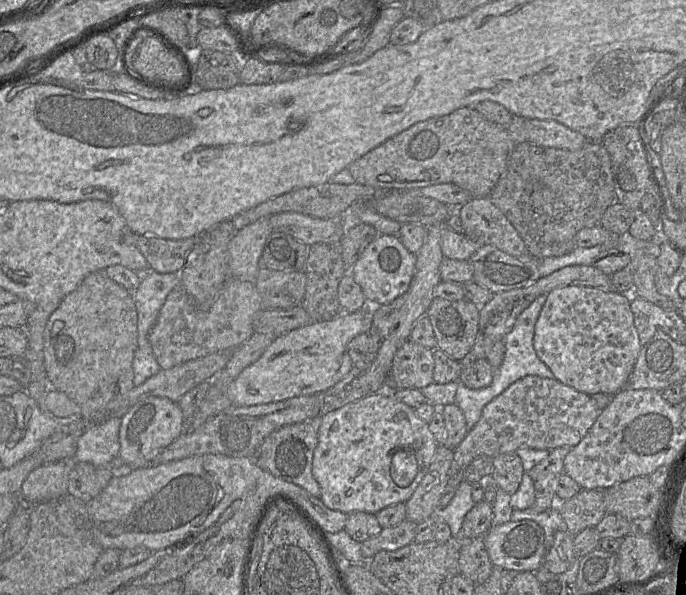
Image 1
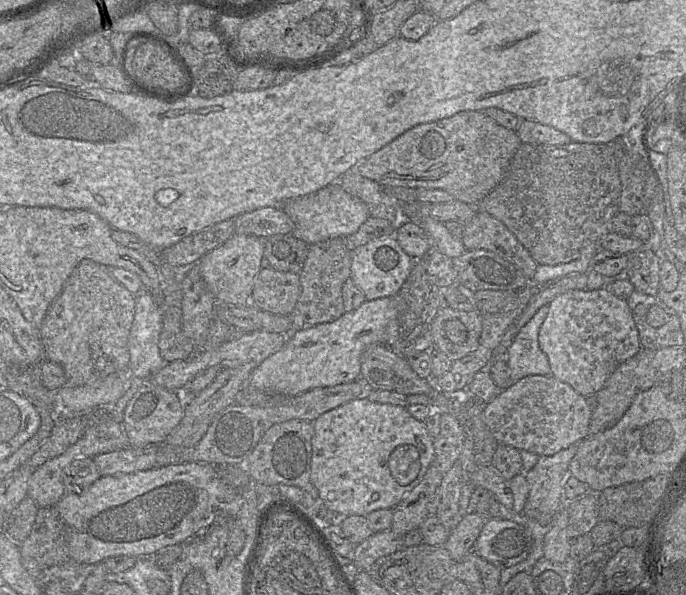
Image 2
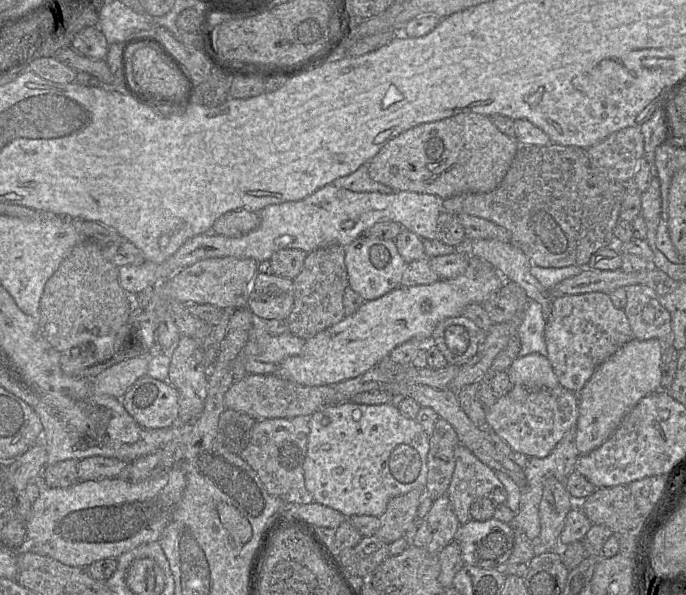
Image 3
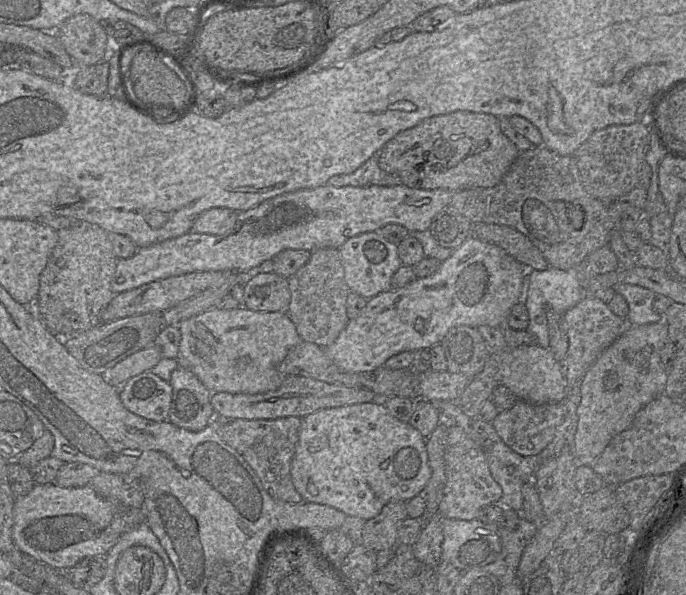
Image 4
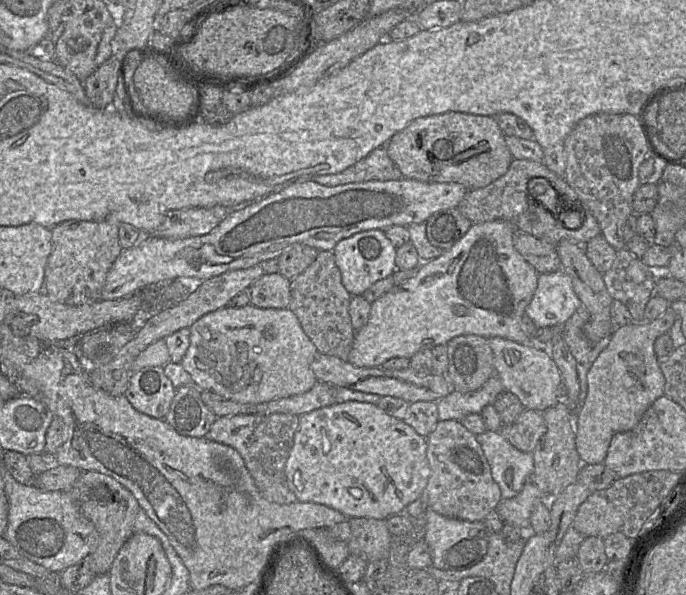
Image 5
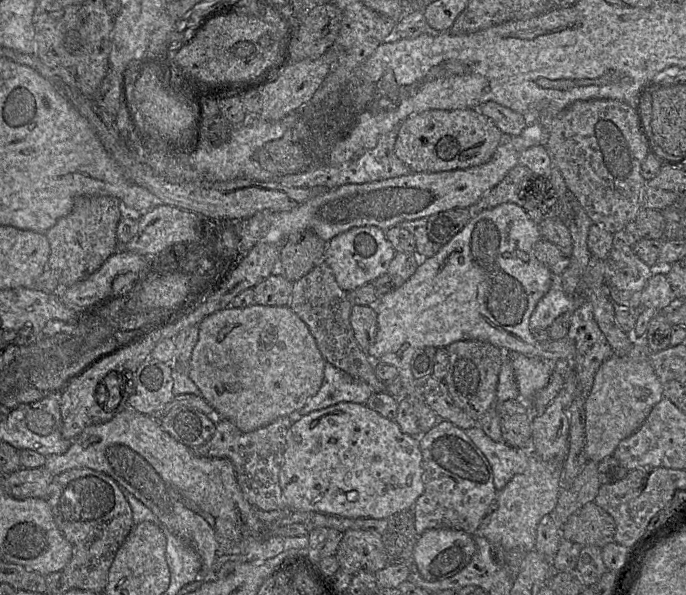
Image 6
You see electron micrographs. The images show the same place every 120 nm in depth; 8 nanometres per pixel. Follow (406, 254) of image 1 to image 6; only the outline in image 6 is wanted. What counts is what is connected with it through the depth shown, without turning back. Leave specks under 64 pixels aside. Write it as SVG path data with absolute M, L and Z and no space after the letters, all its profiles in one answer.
M376 226L354 227L333 237L326 245L324 262L331 268L338 286L345 292L371 283L387 272L396 251Z

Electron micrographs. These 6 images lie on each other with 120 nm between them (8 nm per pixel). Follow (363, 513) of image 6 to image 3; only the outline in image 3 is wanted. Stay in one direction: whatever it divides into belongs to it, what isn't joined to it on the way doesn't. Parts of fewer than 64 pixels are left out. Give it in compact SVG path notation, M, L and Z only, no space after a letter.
M394 402L329 405L310 415L308 425L310 432L303 472L305 486L313 502L337 510L346 518L354 515L380 517L392 498L404 495L416 487L425 487L429 437L415 419L404 417Z

